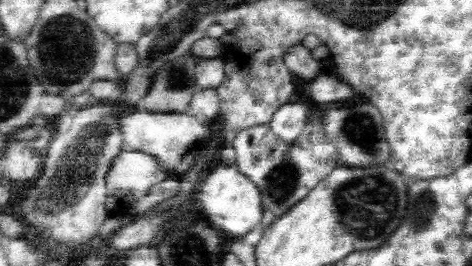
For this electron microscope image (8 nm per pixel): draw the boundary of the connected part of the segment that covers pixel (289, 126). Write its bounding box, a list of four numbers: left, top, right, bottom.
[269,103,309,143]

